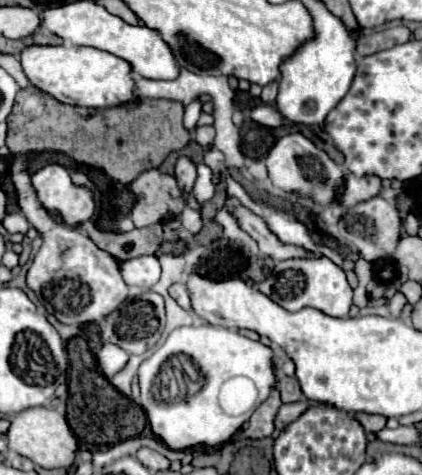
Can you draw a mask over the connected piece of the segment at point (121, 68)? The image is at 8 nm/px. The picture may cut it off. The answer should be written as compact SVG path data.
M30 45L22 49L20 63L34 87L66 105L112 107L134 99L134 79L130 75L130 65L118 59L116 55L110 55L94 47Z

